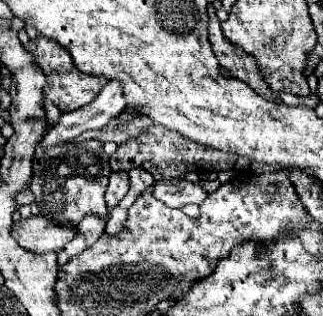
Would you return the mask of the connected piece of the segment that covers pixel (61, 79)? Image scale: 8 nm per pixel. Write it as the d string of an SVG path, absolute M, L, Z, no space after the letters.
M35 37L31 39L27 45L25 45L27 51L33 51L33 57L35 57L35 63L41 67L41 71L45 73L45 87L43 87L43 93L45 97L49 97L63 113L67 111L75 111L87 103L91 103L101 87L107 83L107 79L103 77L91 77L91 75L85 75L81 71L77 71L77 67L73 65L71 61L71 55L67 53L65 47L61 47L57 41L53 39L47 39L47 37Z

